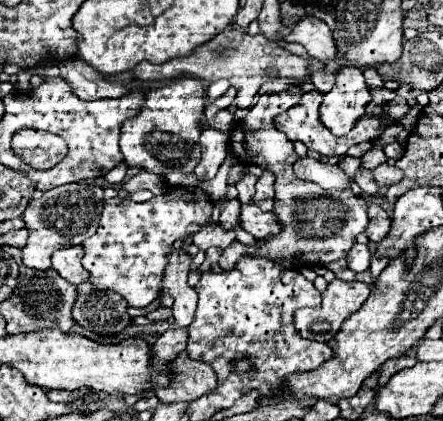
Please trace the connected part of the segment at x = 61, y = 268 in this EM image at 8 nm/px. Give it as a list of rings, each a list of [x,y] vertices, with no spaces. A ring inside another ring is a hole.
[[[83,246],[61,248],[53,254],[53,268],[65,280],[71,280],[71,284],[77,286],[89,278],[89,272],[81,266],[81,258],[83,258]]]

